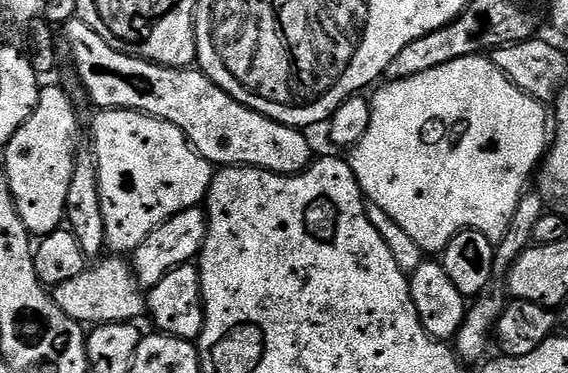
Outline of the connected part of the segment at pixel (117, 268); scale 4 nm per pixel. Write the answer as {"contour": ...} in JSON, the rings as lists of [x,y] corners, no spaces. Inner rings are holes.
{"contour":[[[109,257],[113,259],[102,258],[92,265],[86,266],[79,277],[71,277],[71,281],[63,281],[63,285],[52,288],[51,294],[59,309],[67,313],[76,323],[82,325],[100,325],[102,323],[131,323],[140,320],[140,315],[144,316],[147,311],[147,299],[143,294],[143,289],[137,284],[137,279],[133,275],[133,268],[124,258]]]}

